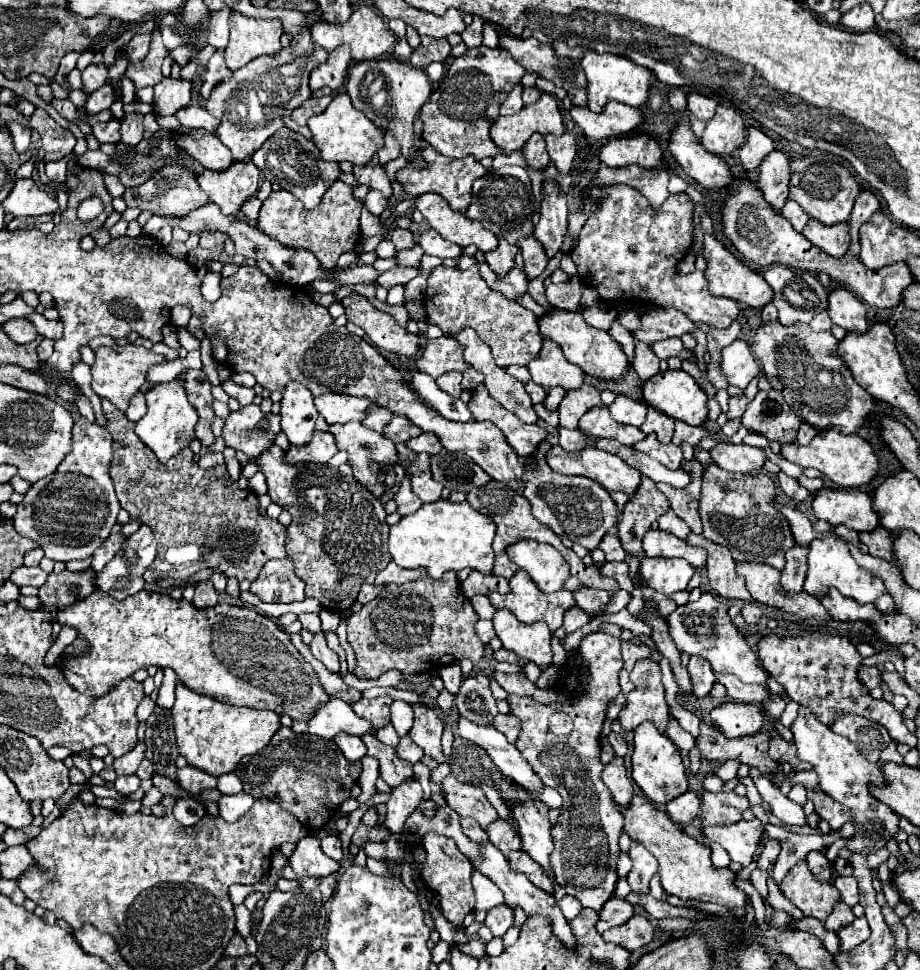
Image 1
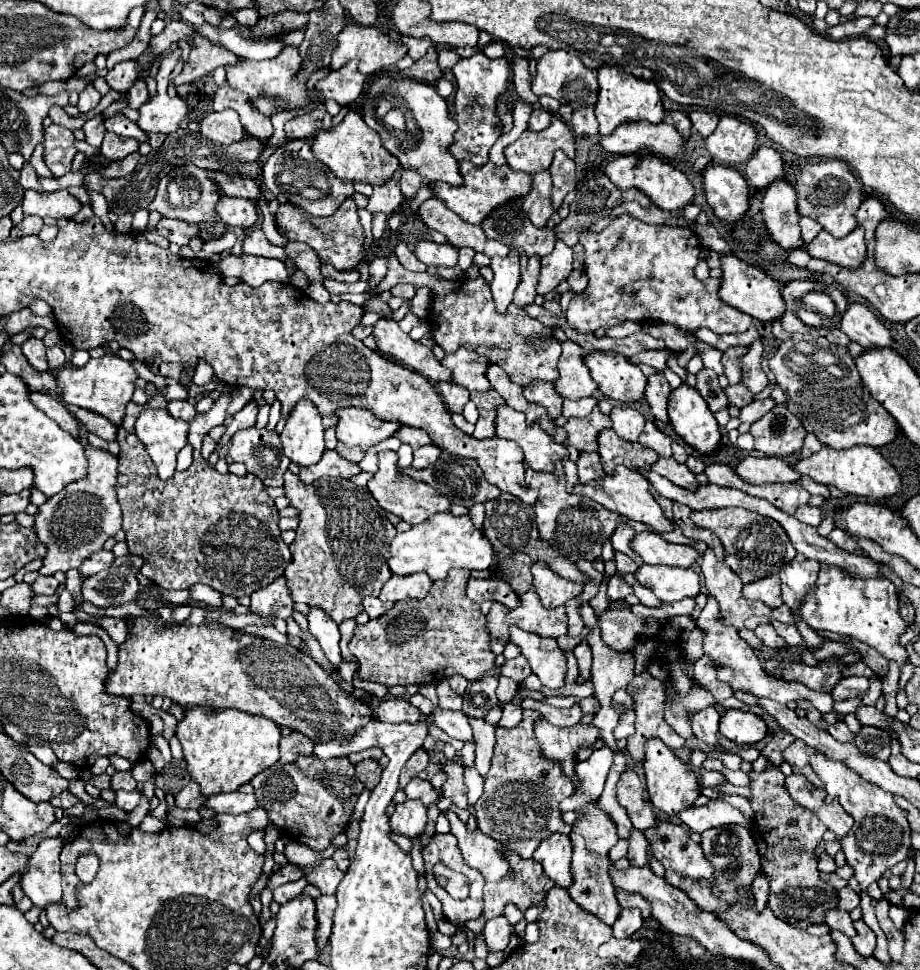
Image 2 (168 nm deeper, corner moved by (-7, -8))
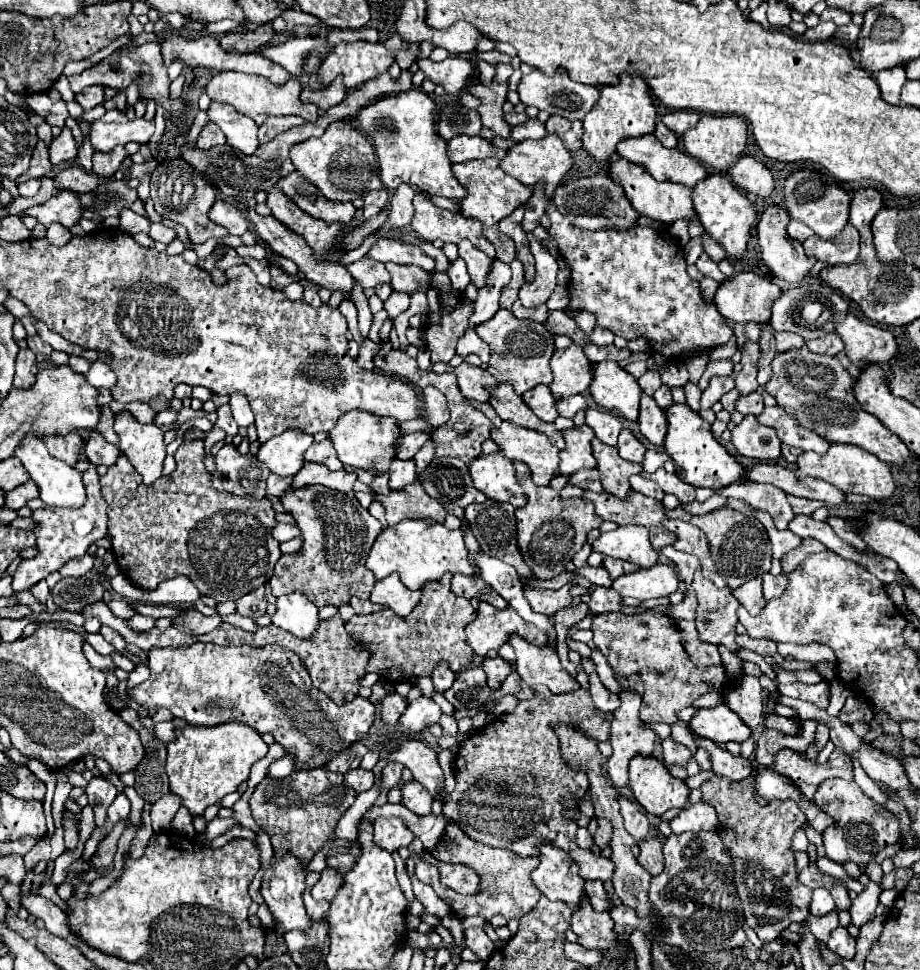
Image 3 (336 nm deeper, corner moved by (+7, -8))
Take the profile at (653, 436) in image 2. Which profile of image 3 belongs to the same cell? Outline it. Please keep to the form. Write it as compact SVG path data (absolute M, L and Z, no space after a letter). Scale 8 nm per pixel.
M622 430L618 442L620 442L618 444L618 452L620 452L622 458L626 458L630 462L638 462L638 464L644 460L646 448L644 448L642 442L638 442L638 438L630 430Z

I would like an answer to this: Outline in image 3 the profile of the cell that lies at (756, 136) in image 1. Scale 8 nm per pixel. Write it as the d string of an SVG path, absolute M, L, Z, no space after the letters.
M742 156L732 168L730 168L734 184L750 194L756 194L760 198L768 198L774 188L774 180L770 170L754 160L752 156Z

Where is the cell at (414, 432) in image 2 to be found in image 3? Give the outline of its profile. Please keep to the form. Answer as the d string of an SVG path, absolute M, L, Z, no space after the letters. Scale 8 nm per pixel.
M412 432L412 434L404 434L400 438L400 446L398 446L398 458L400 460L412 460L414 454L424 446L424 442L428 440L428 432Z

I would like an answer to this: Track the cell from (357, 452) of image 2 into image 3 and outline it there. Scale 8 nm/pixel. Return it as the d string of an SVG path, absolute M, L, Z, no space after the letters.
M322 440L322 442L314 442L308 450L306 450L306 460L308 462L316 462L316 464L324 464L330 470L342 470L342 462L338 460L334 446L330 444L330 440Z

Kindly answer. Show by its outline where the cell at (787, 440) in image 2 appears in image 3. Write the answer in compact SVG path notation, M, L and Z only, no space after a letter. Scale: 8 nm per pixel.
M746 416L732 430L732 444L742 456L752 460L768 462L780 456L780 440L776 432L768 426L758 424L756 416Z

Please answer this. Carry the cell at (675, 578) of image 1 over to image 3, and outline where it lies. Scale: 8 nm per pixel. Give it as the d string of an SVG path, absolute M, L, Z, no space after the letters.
M656 564L650 570L636 570L632 574L624 574L612 582L612 588L620 596L632 596L638 600L670 596L678 590L678 576L672 566Z

